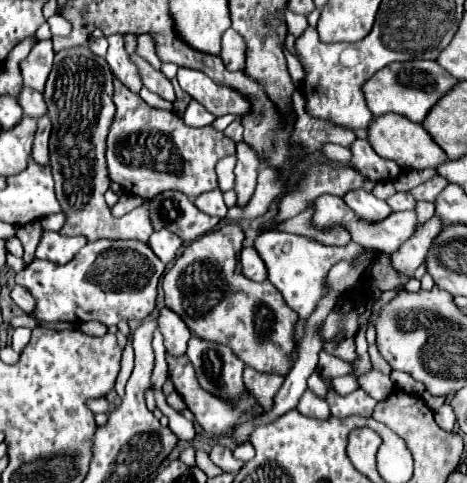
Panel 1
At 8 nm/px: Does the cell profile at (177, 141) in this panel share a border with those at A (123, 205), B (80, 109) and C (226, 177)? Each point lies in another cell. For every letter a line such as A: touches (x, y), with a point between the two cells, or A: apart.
A: touches (136, 195)
B: touches (109, 130)
C: touches (215, 169)

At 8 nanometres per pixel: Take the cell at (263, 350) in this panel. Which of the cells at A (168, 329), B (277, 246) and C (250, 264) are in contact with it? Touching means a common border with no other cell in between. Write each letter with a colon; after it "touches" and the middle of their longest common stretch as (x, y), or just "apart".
A: touches (181, 318)
B: touches (283, 298)
C: touches (243, 273)

